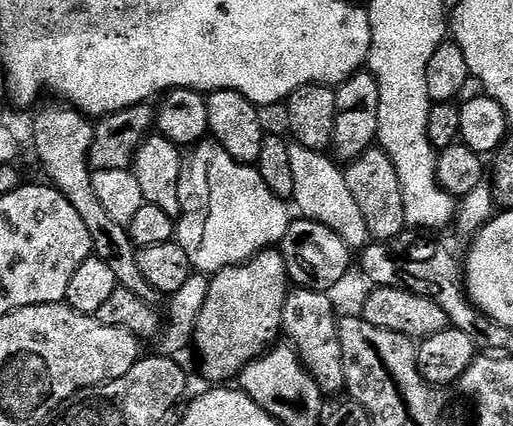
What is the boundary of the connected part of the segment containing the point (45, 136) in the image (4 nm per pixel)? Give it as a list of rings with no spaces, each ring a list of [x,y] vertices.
[[[51,101],[48,107],[42,107],[34,112],[36,115],[31,123],[31,131],[35,134],[35,155],[39,158],[44,173],[51,178],[48,179],[50,186],[56,187],[65,197],[65,201],[69,201],[69,205],[77,209],[81,221],[85,221],[85,229],[89,229],[94,258],[109,265],[109,270],[113,272],[113,277],[117,277],[119,286],[129,289],[129,293],[135,293],[141,299],[154,300],[157,292],[153,285],[149,285],[149,281],[145,281],[145,277],[141,277],[139,266],[135,264],[137,249],[129,237],[126,226],[113,221],[113,217],[105,213],[101,201],[97,201],[97,193],[91,180],[91,150],[95,123],[76,107],[64,105],[59,101]]]

